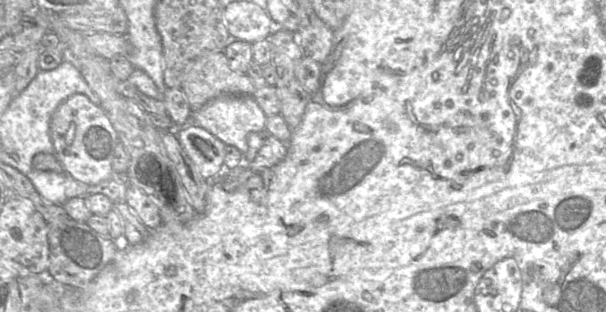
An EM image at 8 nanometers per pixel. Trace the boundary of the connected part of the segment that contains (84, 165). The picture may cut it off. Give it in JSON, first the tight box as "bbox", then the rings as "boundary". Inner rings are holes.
{"bbox":[50,94,119,185],"boundary":[[[72,94],[57,107],[50,121],[50,136],[56,158],[64,167],[65,172],[74,179],[88,185],[96,185],[115,174],[112,160],[114,149],[119,142],[117,133],[107,113],[86,95]],[[72,122],[76,124],[75,136],[73,142],[67,144],[65,134]]]}

